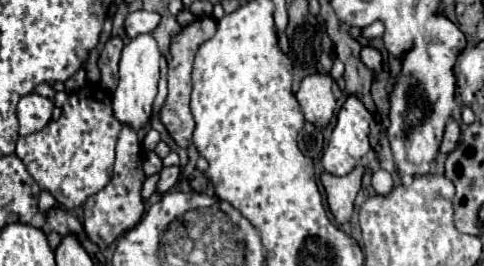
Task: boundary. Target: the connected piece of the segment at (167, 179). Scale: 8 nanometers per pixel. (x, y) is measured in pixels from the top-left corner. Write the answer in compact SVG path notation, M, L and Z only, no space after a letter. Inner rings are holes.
M170 166L170 168L162 168L162 172L160 172L160 180L158 180L158 184L156 184L156 192L158 194L166 194L172 186L174 186L174 182L179 179L180 168L178 166Z

